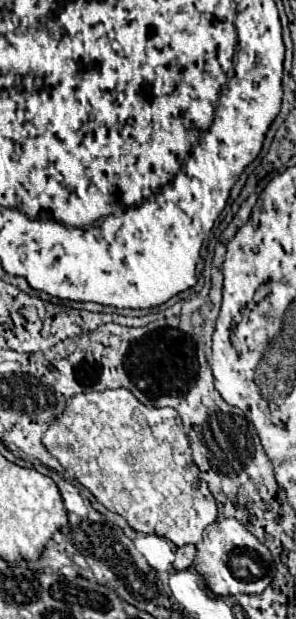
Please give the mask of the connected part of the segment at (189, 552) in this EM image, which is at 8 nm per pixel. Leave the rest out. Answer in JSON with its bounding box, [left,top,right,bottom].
[174,544,196,570]

